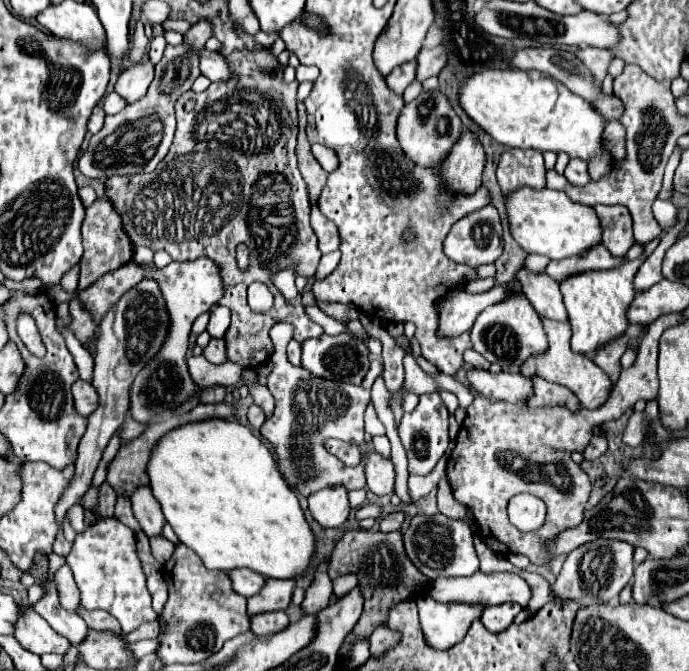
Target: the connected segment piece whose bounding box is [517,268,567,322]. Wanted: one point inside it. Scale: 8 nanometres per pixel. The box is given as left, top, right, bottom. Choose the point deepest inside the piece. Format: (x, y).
(543, 293)

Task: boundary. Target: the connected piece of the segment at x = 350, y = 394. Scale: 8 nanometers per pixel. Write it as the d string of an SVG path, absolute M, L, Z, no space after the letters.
M275 324L271 328L275 354L271 356L273 370L267 378L267 388L275 398L275 410L261 426L261 434L275 448L283 478L291 484L291 488L297 488L299 494L309 496L313 490L337 484L347 486L347 490L359 490L365 486L365 468L345 466L337 456L323 448L323 440L339 438L345 442L363 444L363 412L371 400L371 394L361 386L317 380L303 368L289 364L289 360L285 360L285 344L291 340L291 334L293 328L289 328L289 324Z

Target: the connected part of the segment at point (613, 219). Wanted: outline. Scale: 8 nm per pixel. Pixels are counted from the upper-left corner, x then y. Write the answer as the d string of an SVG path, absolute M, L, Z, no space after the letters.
M595 206L597 216L601 216L601 226L605 226L603 246L611 256L623 256L633 244L633 218L625 206Z

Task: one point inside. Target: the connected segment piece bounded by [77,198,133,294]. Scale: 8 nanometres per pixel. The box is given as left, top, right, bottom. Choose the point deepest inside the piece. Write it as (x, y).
(103, 234)

